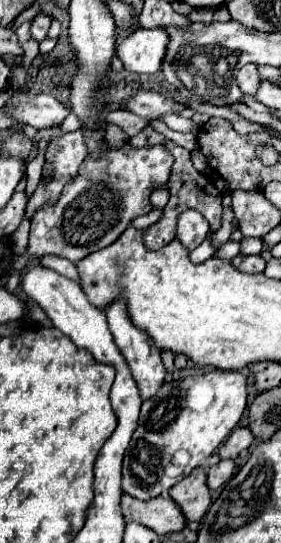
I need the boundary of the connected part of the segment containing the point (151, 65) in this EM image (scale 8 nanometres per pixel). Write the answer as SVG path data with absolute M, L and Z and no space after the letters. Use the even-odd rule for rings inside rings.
M161 26L151 30L139 28L117 46L117 56L129 72L155 74L163 66L169 40L167 30Z

